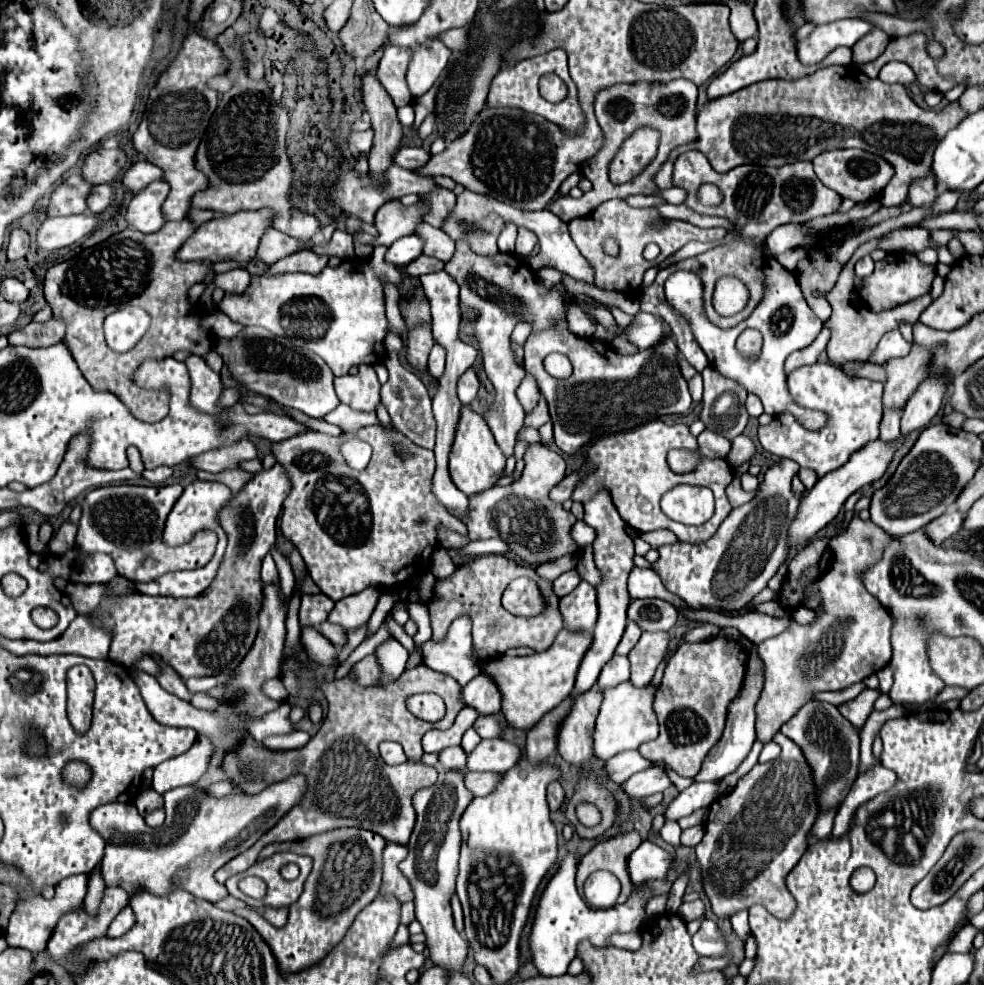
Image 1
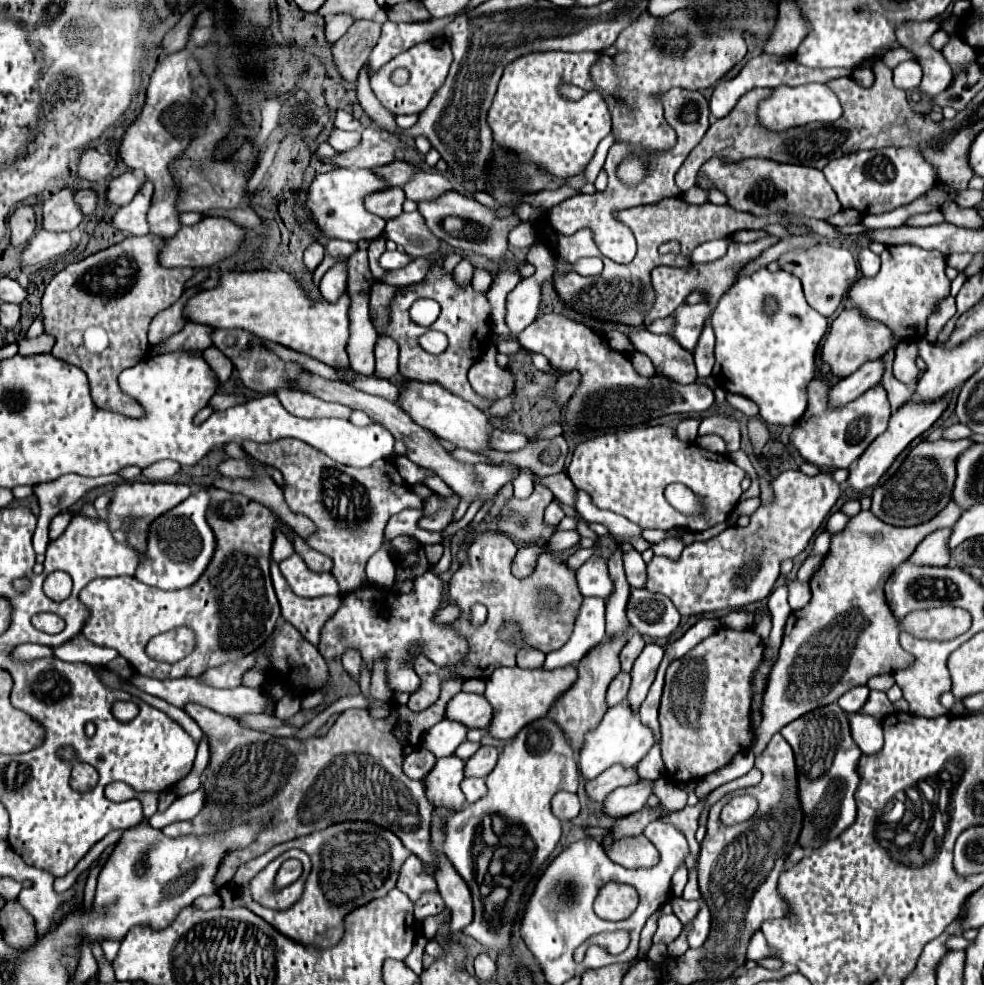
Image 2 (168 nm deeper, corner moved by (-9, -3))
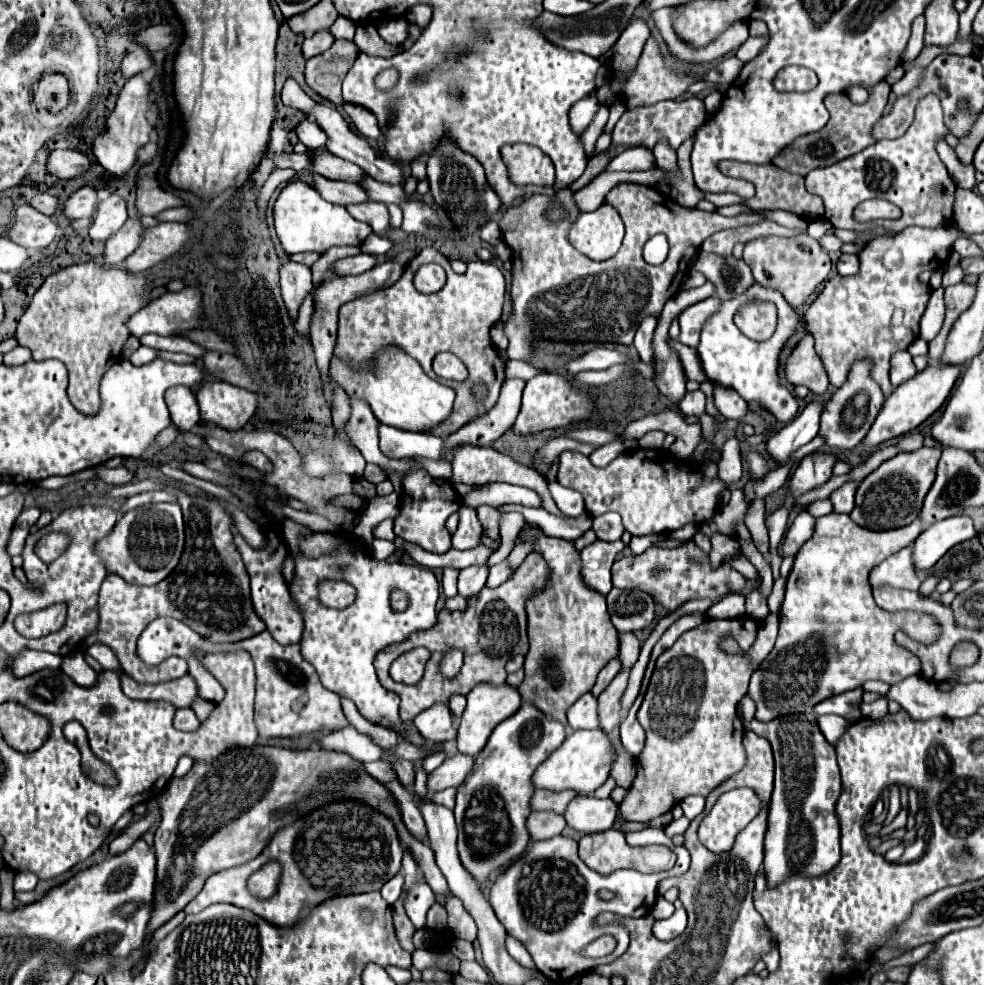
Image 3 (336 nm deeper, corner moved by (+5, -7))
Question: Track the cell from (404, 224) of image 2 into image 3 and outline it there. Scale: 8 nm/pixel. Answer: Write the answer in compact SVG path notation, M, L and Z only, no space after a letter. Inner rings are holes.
M366 201L366 203L354 203L354 205L346 205L348 213L352 213L358 221L366 221L374 233L384 235L386 231L390 231L390 223L388 223L388 211L384 203L376 203L376 201Z

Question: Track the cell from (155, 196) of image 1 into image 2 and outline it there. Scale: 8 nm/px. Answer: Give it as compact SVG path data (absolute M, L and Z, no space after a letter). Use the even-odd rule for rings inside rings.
M146 181L144 187L138 191L138 195L132 199L132 203L116 211L116 215L112 217L114 227L128 235L148 235L150 225L148 225L146 215L152 205L152 193L154 193L154 185Z

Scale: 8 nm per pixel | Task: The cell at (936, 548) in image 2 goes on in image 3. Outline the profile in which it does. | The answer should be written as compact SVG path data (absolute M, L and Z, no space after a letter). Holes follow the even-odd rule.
M910 547L898 551L896 555L884 559L880 565L876 565L870 571L870 585L872 587L896 587L896 589L908 589L908 591L918 591L920 579L916 575L916 569L912 567L910 559Z

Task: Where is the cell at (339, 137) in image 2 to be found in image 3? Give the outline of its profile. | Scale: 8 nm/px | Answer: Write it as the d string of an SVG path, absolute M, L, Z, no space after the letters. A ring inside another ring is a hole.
M302 119L296 125L296 135L298 135L298 141L302 141L308 149L316 149L326 143L326 135L322 135L322 131L312 121L306 121L306 119Z

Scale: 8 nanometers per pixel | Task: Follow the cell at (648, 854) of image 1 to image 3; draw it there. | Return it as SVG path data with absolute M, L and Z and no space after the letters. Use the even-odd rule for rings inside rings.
M608 829L600 833L590 833L580 839L580 859L600 875L610 875L618 869L636 869L642 873L656 873L670 869L676 861L676 855L668 847L630 847L624 839L624 833L618 829Z

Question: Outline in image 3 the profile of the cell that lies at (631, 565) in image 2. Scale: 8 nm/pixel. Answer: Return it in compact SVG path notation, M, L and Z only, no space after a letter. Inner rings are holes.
M460 447L456 453L454 453L454 461L452 461L452 477L450 477L452 483L468 483L468 485L484 485L484 483L492 483L492 481L506 481L506 483L512 483L512 485L522 485L522 487L528 487L532 491L536 491L542 499L542 507L554 515L562 515L560 509L556 507L550 491L548 491L548 483L546 479L542 479L540 473L536 473L534 469L528 469L528 467L522 467L518 465L512 457L496 451L496 449L482 449L482 447Z

